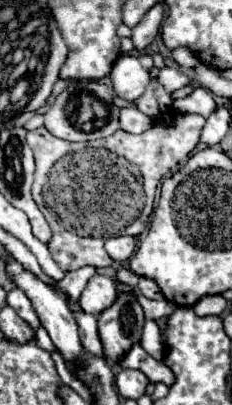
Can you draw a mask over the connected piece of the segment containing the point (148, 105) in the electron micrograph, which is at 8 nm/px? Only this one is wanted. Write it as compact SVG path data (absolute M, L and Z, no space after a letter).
M151 79L145 94L136 100L137 108L150 117L155 117L160 112L159 105L154 95L157 86L158 81L156 79Z

